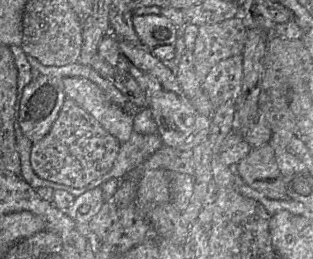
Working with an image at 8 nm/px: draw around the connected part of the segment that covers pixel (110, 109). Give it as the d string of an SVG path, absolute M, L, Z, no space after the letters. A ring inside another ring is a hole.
M82 77L64 78L62 84L66 97L88 112L121 145L130 140L133 117L111 102L97 84Z

